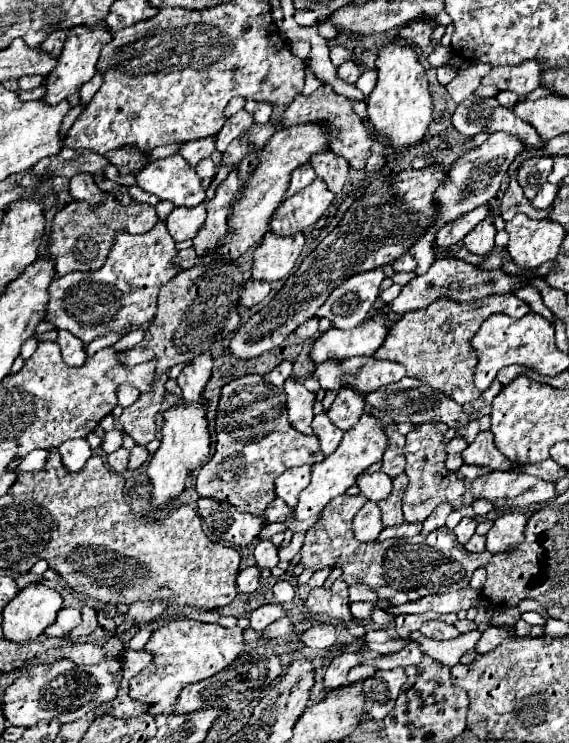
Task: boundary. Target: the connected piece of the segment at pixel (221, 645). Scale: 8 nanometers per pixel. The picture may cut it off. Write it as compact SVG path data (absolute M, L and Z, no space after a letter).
M192 619L172 621L152 633L144 651L152 655L152 661L130 679L130 697L148 705L150 715L170 715L172 707L178 701L180 691L196 681L208 679L228 667L244 649L242 629L226 629L222 625L200 623Z

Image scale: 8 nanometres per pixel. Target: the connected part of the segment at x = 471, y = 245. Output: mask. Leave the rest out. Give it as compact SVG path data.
M492 217L482 221L468 237L464 237L464 247L474 253L474 255L486 255L490 249L494 249L494 237L496 237L496 227Z

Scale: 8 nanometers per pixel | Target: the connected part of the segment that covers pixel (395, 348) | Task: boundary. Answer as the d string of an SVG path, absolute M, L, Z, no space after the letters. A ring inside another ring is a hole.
M488 295L473 302L456 303L441 297L424 311L409 312L400 321L396 321L380 349L374 353L376 359L396 361L406 367L408 377L414 377L436 391L448 393L460 405L474 401L482 393L474 387L474 369L478 365L478 357L474 347L470 345L472 337L478 333L480 325L494 313L506 313L514 319L522 319L532 309L526 301L520 301L516 295ZM440 347L456 347L462 349L456 353L440 353Z

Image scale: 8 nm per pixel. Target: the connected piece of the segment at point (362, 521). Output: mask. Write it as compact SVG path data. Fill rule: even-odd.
M368 501L354 517L354 537L358 541L376 541L384 529L380 507L374 501Z

